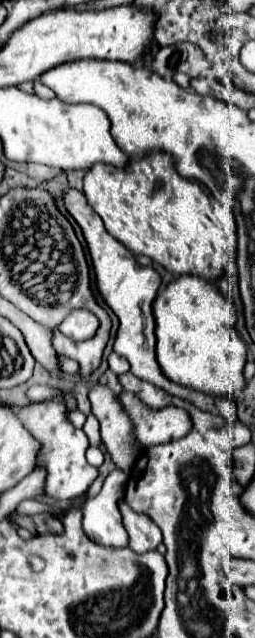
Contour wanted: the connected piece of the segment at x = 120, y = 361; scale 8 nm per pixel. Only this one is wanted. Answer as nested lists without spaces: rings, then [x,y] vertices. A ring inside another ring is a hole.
[[[110,353],[108,365],[110,365],[110,369],[112,369],[116,375],[122,375],[122,373],[128,373],[128,371],[130,371],[130,363],[128,363],[122,355],[118,355],[118,353]]]

